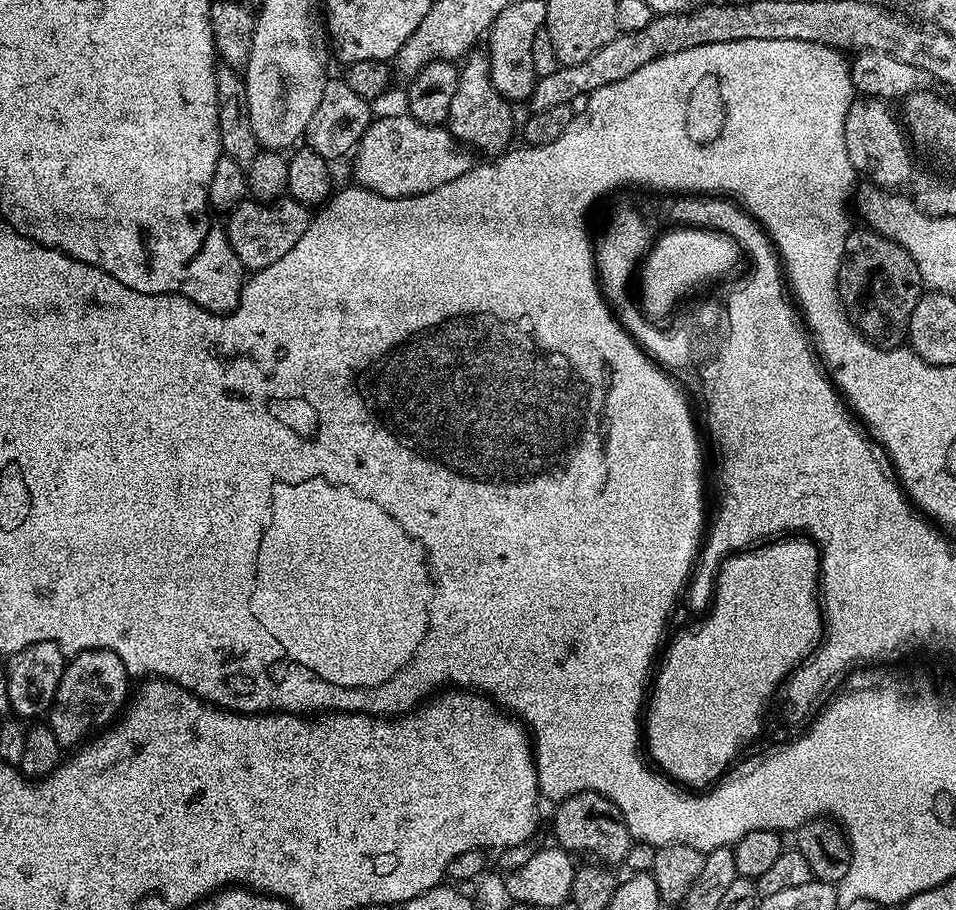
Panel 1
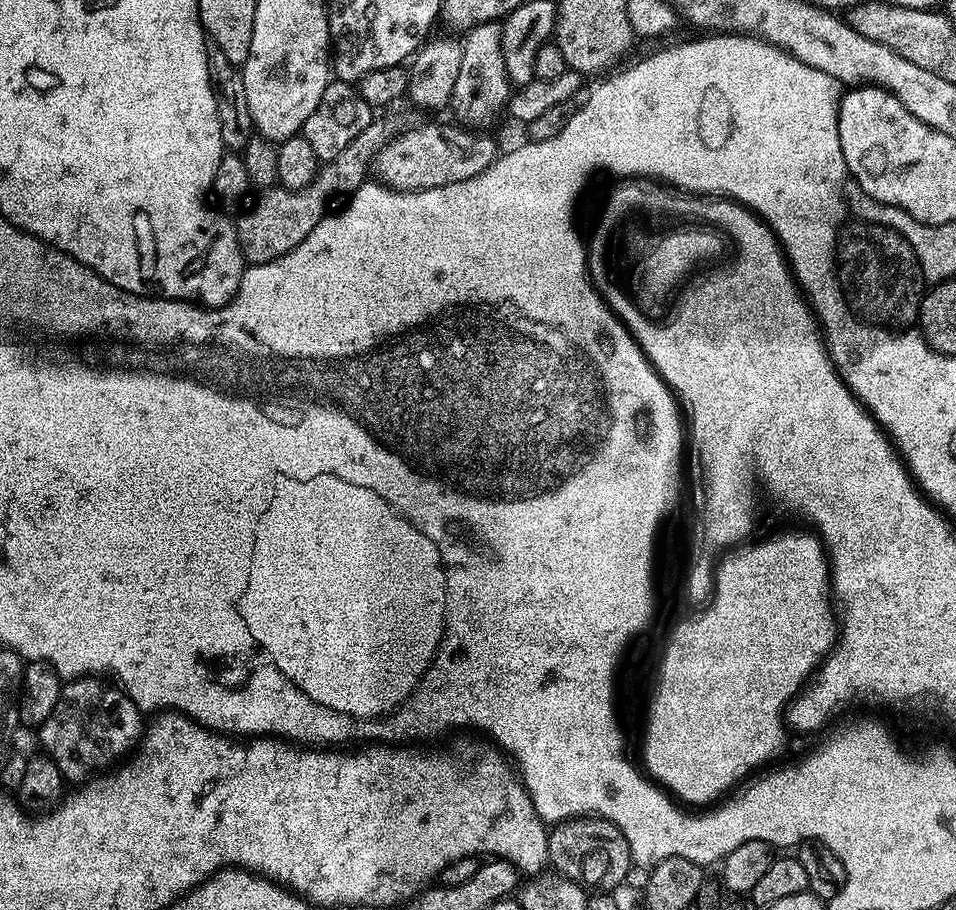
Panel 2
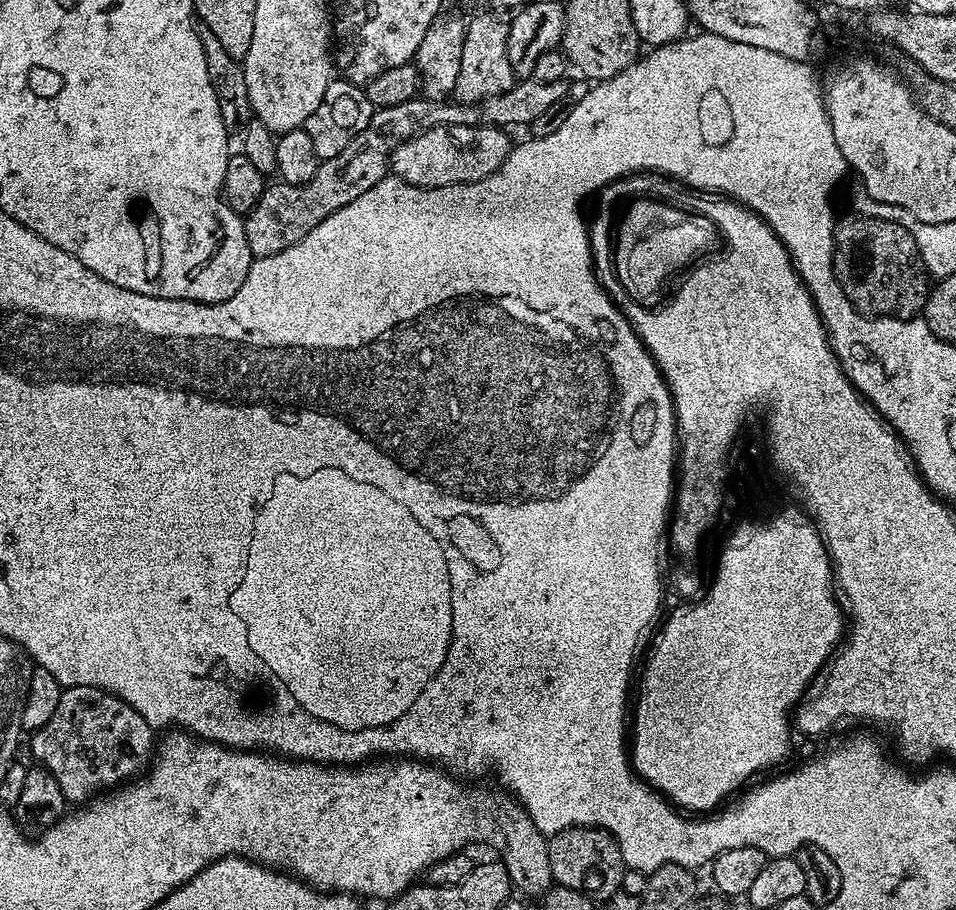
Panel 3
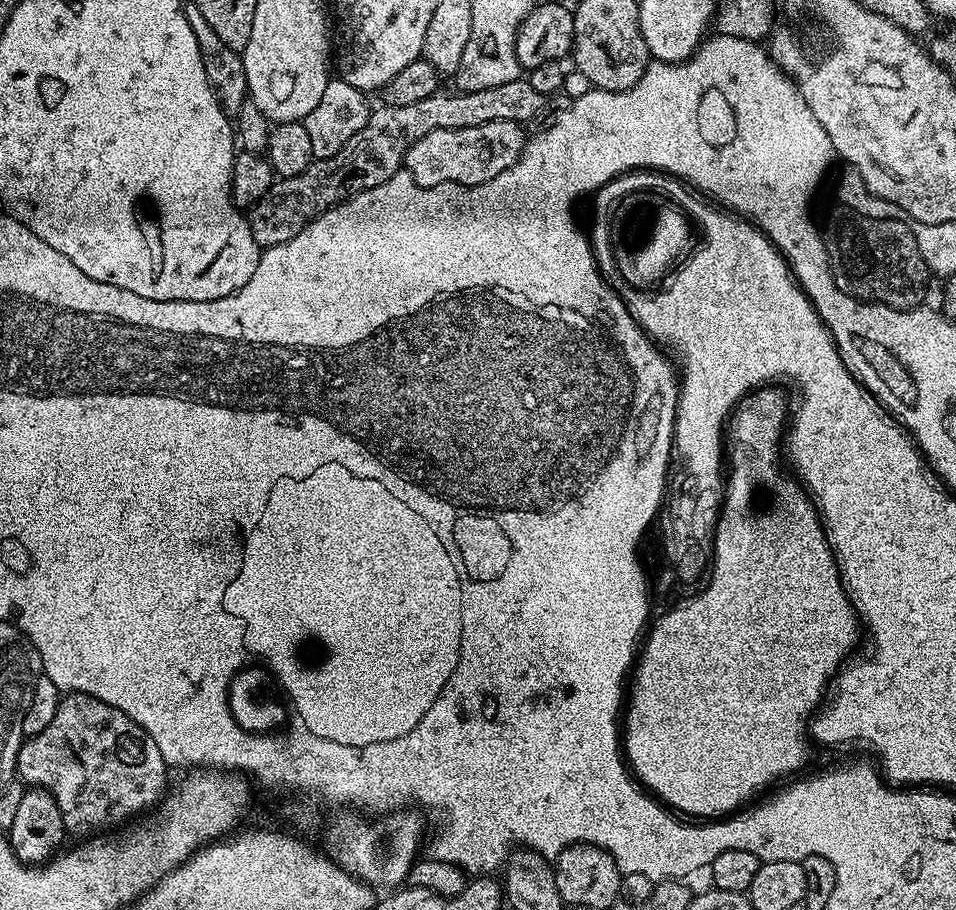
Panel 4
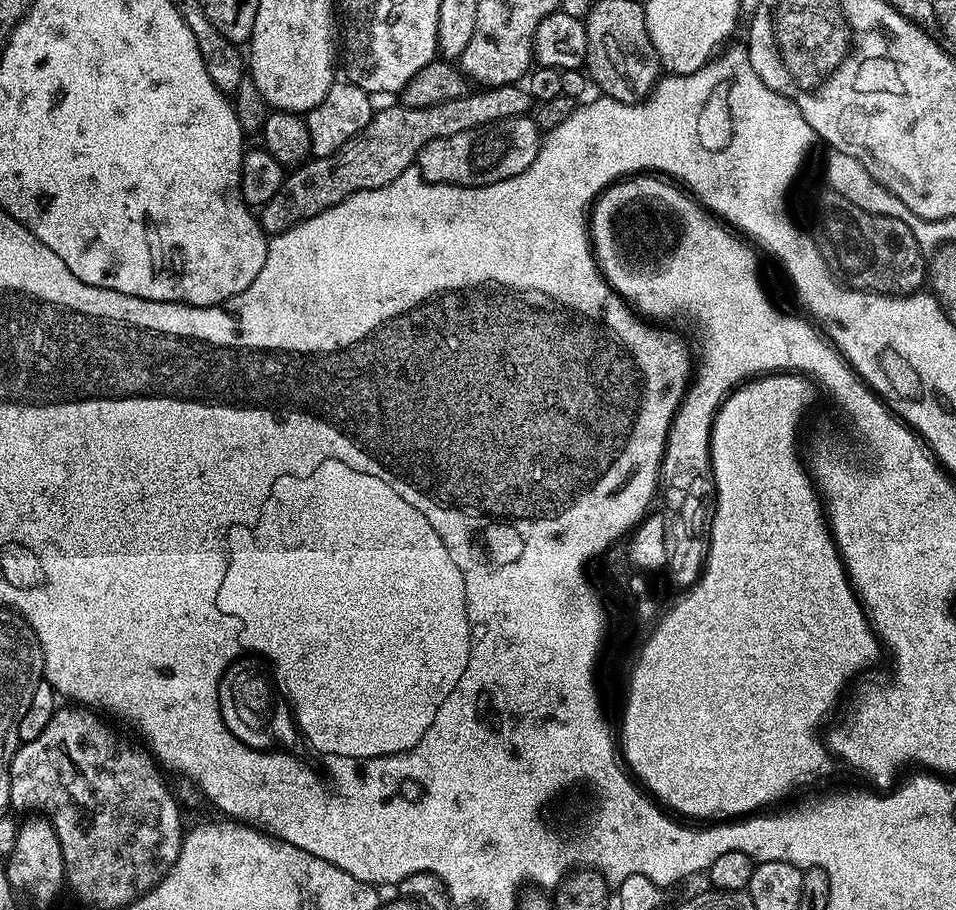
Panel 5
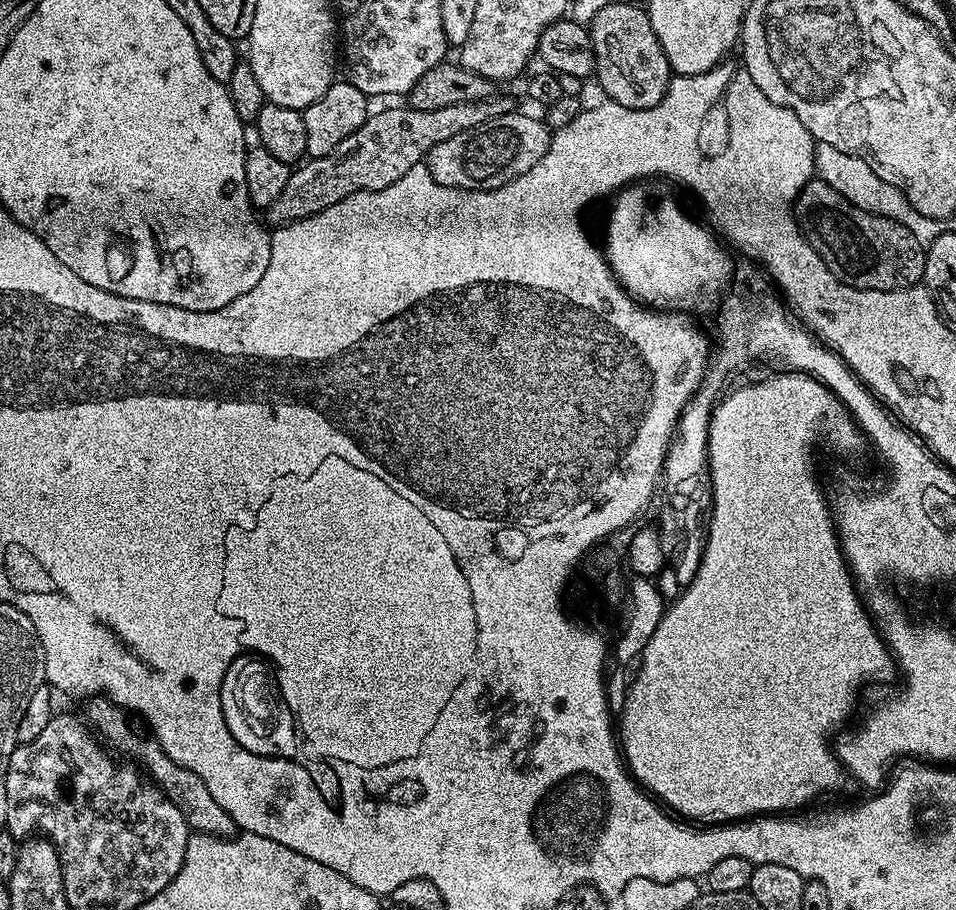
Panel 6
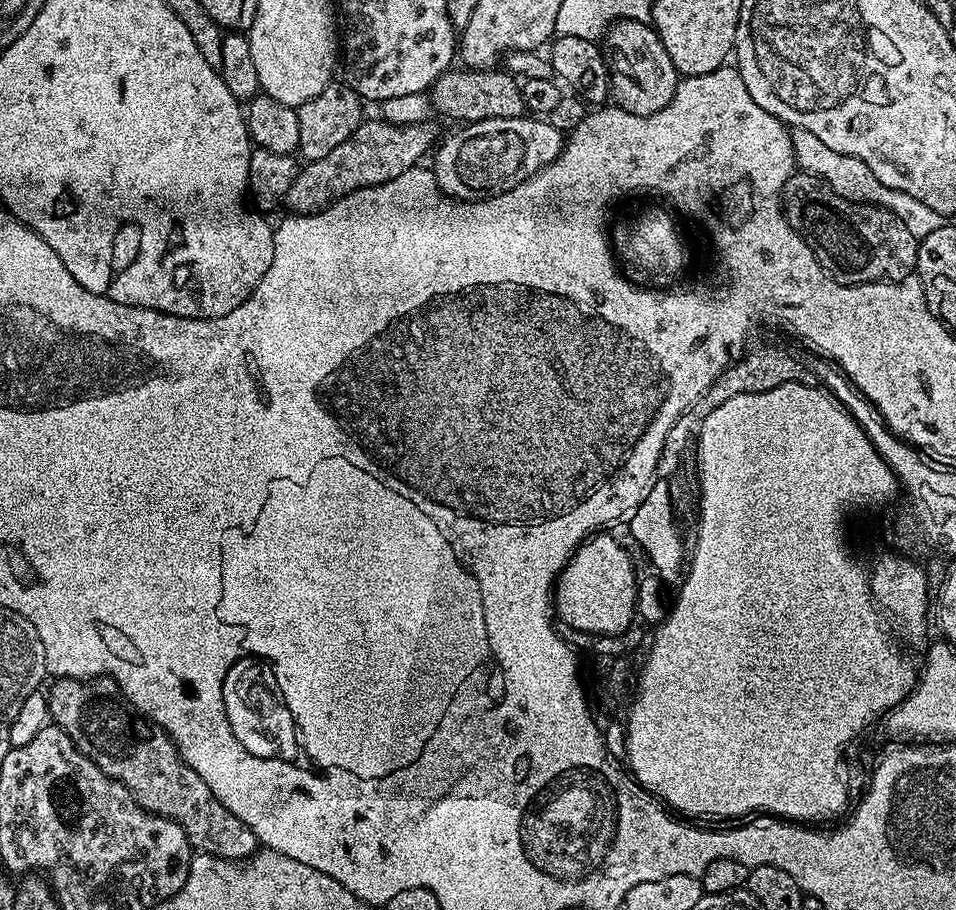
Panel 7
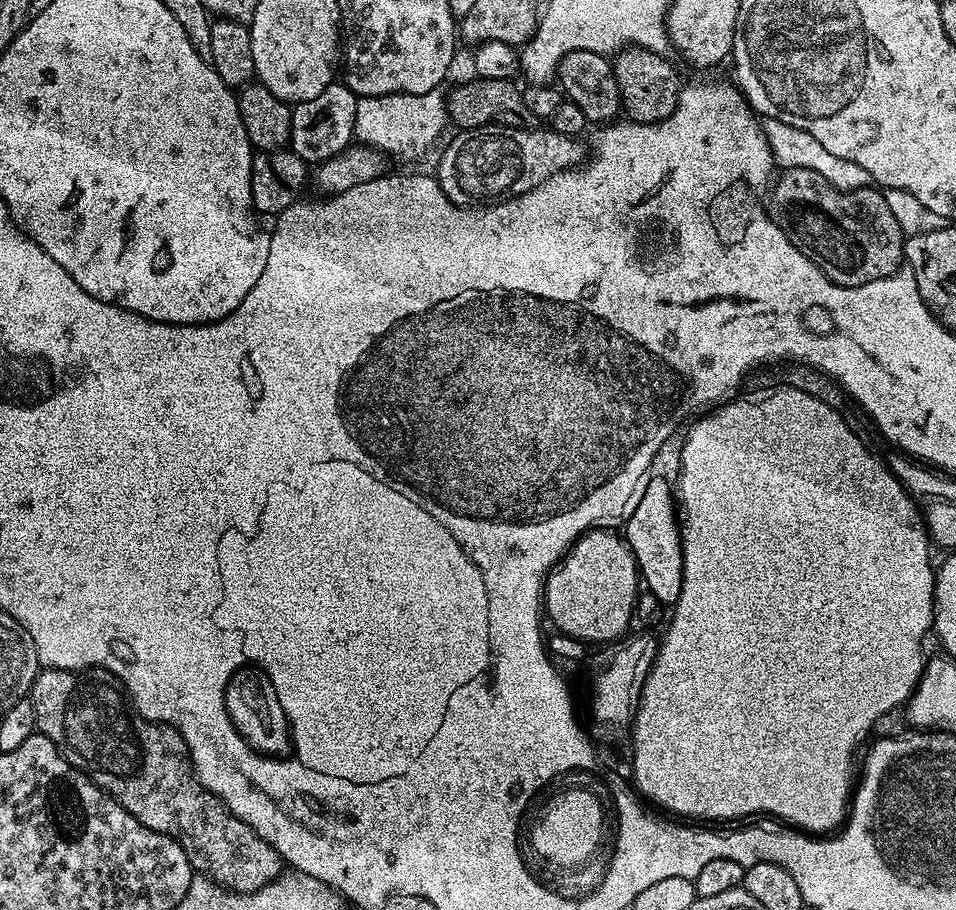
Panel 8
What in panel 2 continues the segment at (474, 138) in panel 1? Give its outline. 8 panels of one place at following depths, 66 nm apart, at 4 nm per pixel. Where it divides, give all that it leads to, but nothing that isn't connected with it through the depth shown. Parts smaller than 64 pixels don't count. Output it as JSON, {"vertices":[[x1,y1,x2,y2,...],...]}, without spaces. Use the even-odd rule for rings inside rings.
{"vertices":[[499,23,479,24,470,29,462,40,464,49,462,50,462,66,458,69,458,78,454,82,454,94,450,105,450,112,457,116,459,123,468,130,488,130,488,127,499,118,505,115,510,104,510,81,508,71,504,65,504,55,502,54,502,28]]}

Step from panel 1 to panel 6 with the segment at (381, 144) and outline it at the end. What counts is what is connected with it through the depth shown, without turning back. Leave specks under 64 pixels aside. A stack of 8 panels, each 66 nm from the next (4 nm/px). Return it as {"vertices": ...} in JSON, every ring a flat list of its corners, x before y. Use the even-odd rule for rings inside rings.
{"vertices":[[513,110,435,144,426,157,428,172,432,180,442,186,497,188,511,184,514,178,526,174,534,162,541,160,548,149,549,139,550,129,543,119,535,120,524,112]]}

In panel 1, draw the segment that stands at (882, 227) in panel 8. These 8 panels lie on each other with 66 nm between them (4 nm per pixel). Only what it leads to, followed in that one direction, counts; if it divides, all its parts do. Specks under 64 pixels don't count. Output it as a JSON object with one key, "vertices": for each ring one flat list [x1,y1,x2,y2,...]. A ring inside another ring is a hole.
{"vertices":[[867,226,848,233,838,270,840,301,853,326,873,344,882,348,899,348,905,343,910,314,914,314,914,306,918,306,925,287,916,262,898,242,886,238,881,232,873,232]]}

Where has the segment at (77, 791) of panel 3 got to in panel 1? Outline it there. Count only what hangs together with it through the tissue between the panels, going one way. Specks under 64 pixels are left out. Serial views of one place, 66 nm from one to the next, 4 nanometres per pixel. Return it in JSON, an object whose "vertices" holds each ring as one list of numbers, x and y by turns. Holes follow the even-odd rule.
{"vertices":[[93,650,73,655,64,665,62,682,58,682,52,707,46,713,46,723,54,738,58,738,61,749,72,750,85,743,93,734,99,733,105,726,111,725,121,715,122,709,129,703,130,688,124,684,112,684,122,676,120,659,104,650]]}

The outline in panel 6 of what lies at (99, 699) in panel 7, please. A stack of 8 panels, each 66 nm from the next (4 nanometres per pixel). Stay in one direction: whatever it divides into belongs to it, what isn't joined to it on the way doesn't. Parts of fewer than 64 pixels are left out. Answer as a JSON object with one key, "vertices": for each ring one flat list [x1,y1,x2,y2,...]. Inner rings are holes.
{"vertices":[[105,702,100,708,100,713,93,720,90,720,90,724,105,741,113,740,116,744,124,743,125,754,144,763,145,769,143,768,143,771,150,777,151,783,155,784,170,802,174,802,174,806,178,806,178,810,188,821,189,829,193,833,225,838,237,835,236,823,232,821,230,814,226,814,226,810,222,810,222,806,218,806,218,802,214,802,210,790,206,790,206,782,202,782,202,778,198,778,198,774,178,766,178,762,174,762,164,753,155,738,149,738,147,735,144,735,145,737,139,736,128,725,127,718,129,719,117,705]]}

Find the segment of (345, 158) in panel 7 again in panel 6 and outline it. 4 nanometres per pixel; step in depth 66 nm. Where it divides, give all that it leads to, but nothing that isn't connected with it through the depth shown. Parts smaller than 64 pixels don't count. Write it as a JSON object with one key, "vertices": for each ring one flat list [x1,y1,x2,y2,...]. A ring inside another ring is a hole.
{"vertices":[[498,96,473,104,462,102,458,106,442,106,442,110,429,112,407,106,388,108,385,112,373,111,367,122,333,152,317,160,305,159,293,171,282,194,278,194,278,199,266,209,267,223,272,226,293,224,326,210,326,206,340,205,342,198,350,194,382,190,398,182,398,178,402,178,410,166,421,163,438,142,446,142,446,138,454,138,454,134,462,134,513,111,511,98]]}

